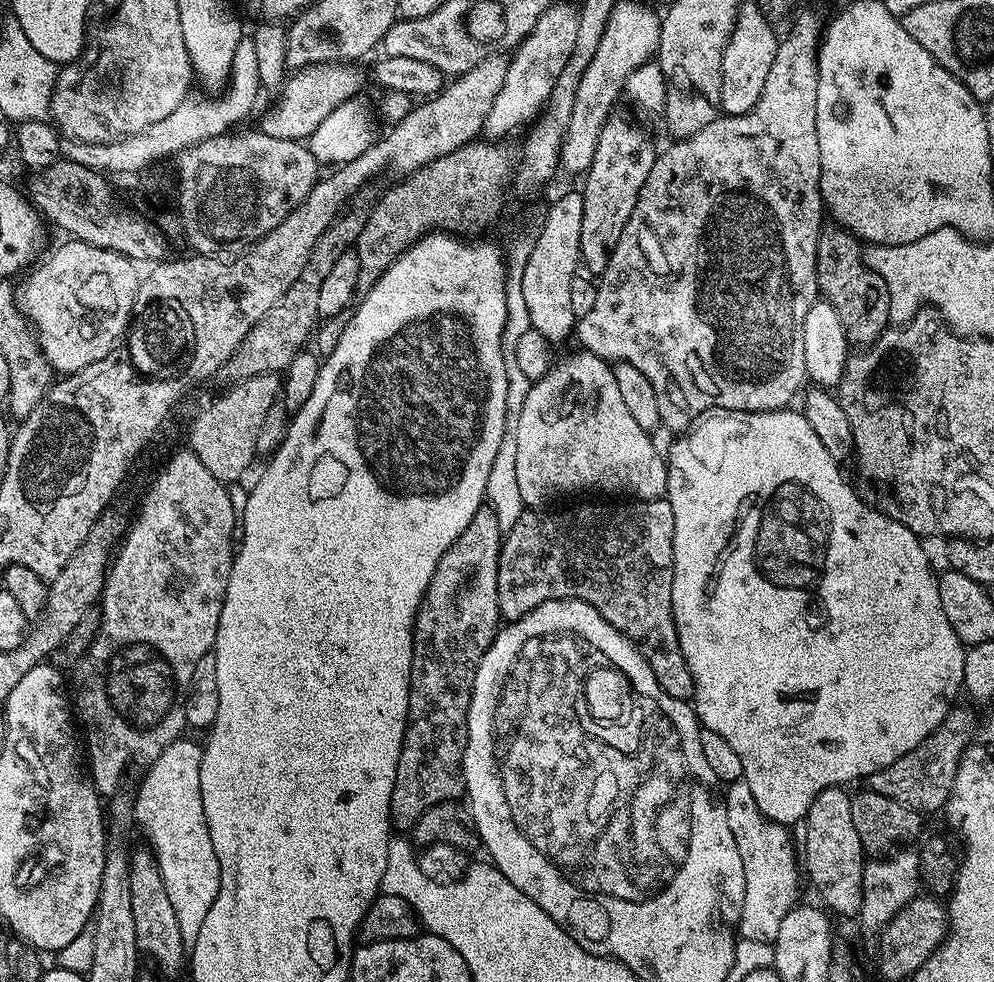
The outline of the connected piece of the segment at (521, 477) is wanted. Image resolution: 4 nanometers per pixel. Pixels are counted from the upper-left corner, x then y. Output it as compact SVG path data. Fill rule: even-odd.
M583 350L577 356L568 356L565 360L557 359L548 372L540 380L535 381L526 391L526 403L522 405L522 414L518 418L518 490L522 490L522 502L532 510L540 510L555 492L625 492L625 497L636 500L654 500L663 497L668 491L668 466L662 452L656 449L647 429L638 426L622 402L622 393L618 390L618 382L612 373L613 365L598 356Z

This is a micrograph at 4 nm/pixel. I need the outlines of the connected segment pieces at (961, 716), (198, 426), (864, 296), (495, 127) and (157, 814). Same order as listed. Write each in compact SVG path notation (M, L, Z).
M960 707L951 708L947 718L921 744L914 746L910 754L902 754L898 762L890 762L890 766L867 777L867 787L878 794L886 794L886 798L894 798L894 802L902 802L902 806L921 814L936 812L939 808L941 811L952 793L962 754L978 731L975 714L968 708Z
M276 374L255 376L249 380L243 380L240 384L231 385L217 400L210 401L193 418L192 425L188 428L187 447L202 462L202 466L206 466L206 470L210 470L210 474L214 474L214 478L225 482L238 479L251 466L252 460L257 459L256 443L258 434L262 430L262 422L266 422L266 414L270 414L270 406L274 406L274 402L281 399L281 396L282 380Z
M828 222L820 229L816 251L816 287L819 295L838 310L849 345L867 346L884 333L890 321L890 294L886 282L864 260L861 241L846 228Z
M553 3L538 18L534 30L524 43L511 53L508 62L508 73L502 82L502 90L498 90L498 98L494 98L494 106L490 106L490 114L486 114L483 135L496 142L508 138L515 128L531 125L540 116L550 92L558 80L558 74L573 53L577 41L579 15L577 9L568 4Z
M181 738L166 746L147 767L140 792L135 793L135 823L144 827L147 847L156 857L170 906L174 906L178 918L178 930L182 930L185 945L190 946L198 938L198 930L202 930L214 898L218 898L220 867L202 810L200 767L204 750L188 739Z

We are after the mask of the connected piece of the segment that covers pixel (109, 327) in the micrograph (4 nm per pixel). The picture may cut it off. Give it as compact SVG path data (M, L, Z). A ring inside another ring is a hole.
M68 238L65 241L61 248L47 253L48 261L44 265L41 263L27 273L28 281L25 282L24 289L19 289L18 303L29 324L36 329L40 349L48 359L48 365L57 373L71 374L113 355L115 348L112 347L129 331L132 307L142 276L141 273L136 273L137 265L122 254L84 244L80 240Z

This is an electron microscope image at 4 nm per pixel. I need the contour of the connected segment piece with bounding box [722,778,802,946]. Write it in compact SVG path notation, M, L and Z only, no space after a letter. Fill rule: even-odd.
M744 779L727 785L725 792L728 793L723 793L722 803L734 834L734 843L738 846L738 854L742 854L742 870L746 874L746 898L742 902L738 932L752 944L772 946L778 938L782 918L786 918L788 911L797 903L800 880L802 884L798 852L792 849L789 829L766 819L762 810L758 810L754 794L750 794L750 786Z

